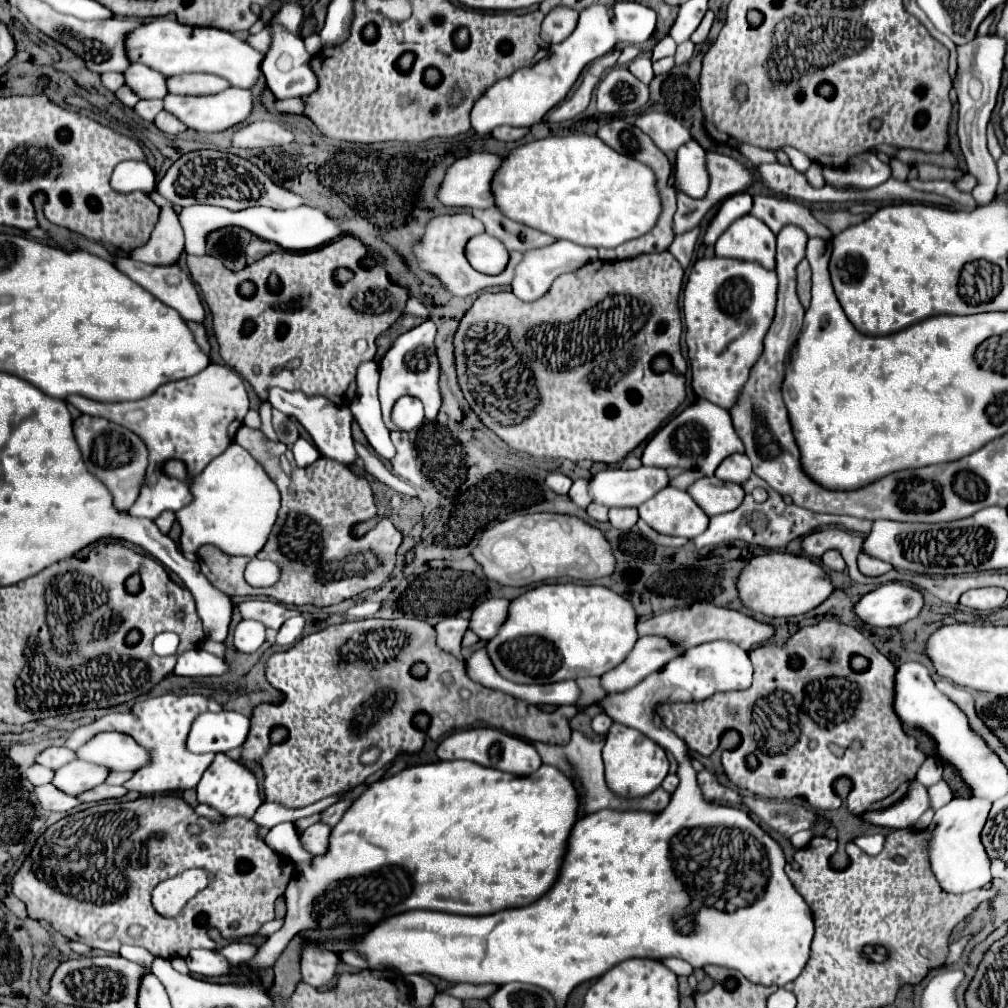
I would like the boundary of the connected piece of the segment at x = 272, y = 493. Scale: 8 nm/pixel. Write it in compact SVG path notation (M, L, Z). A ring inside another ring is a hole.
M237 443L219 454L207 468L191 478L193 500L175 516L183 528L181 550L195 552L203 544L213 544L231 556L255 556L267 542L281 507L280 492L257 460Z

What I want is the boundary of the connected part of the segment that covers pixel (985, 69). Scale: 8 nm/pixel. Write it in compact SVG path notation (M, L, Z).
M975 36L971 42L957 46L957 74L953 80L953 88L959 96L959 116L957 116L957 136L961 144L961 152L967 160L969 174L979 180L979 186L971 192L979 206L991 202L997 188L997 168L995 160L987 152L987 138L985 128L989 124L991 112L997 102L999 84L1001 84L1001 70L1003 70L1003 56L1005 56L1005 42L999 36Z

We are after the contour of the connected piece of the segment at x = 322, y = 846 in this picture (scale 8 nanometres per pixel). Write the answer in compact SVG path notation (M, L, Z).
M321 822L309 826L309 828L303 830L301 836L299 836L299 838L301 838L301 846L303 846L309 854L313 854L313 856L323 854L323 852L327 850L329 830L331 830L331 828L329 828L327 824L321 824Z

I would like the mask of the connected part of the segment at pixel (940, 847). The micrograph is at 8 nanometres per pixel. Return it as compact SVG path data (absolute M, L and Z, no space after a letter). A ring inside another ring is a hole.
M953 798L947 806L935 812L932 823L927 828L932 835L928 846L929 864L943 890L949 890L951 894L963 894L977 888L987 888L991 884L989 860L979 838L989 810L989 800Z

